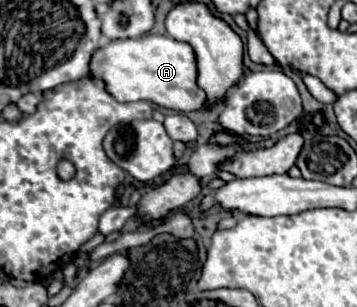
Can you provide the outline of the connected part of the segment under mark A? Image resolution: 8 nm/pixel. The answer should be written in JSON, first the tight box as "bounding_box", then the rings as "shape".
{"bounding_box":[90,34,210,112],"shape":[[[146,34],[142,38],[130,40],[112,40],[106,46],[98,48],[90,62],[90,72],[106,82],[106,90],[118,102],[136,102],[150,100],[156,106],[170,108],[176,112],[194,112],[210,110],[206,92],[198,88],[198,68],[196,56],[190,44],[178,42],[162,34]]]}

